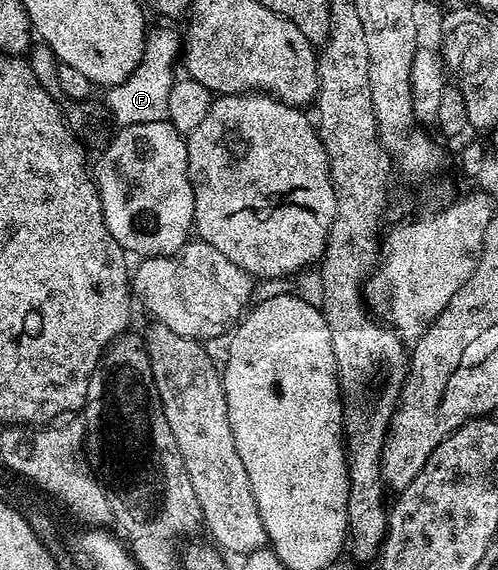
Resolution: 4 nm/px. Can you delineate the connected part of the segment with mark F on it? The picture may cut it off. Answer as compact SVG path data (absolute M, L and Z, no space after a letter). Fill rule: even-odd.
M155 29L152 31L150 30L149 36L146 38L145 41L145 48L143 51L143 61L133 70L133 72L129 75L129 79L125 79L121 82L120 85L112 85L110 88L106 90L107 93L107 109L111 112L111 117L113 120L116 121L116 126L119 127L126 127L129 125L140 125L141 123L157 123L158 121L165 121L168 120L167 118L167 108L169 102L169 93L170 89L173 87L177 80L177 73L175 73L175 65L177 69L177 62L180 60L181 57L181 37L180 34L175 34L171 29Z

